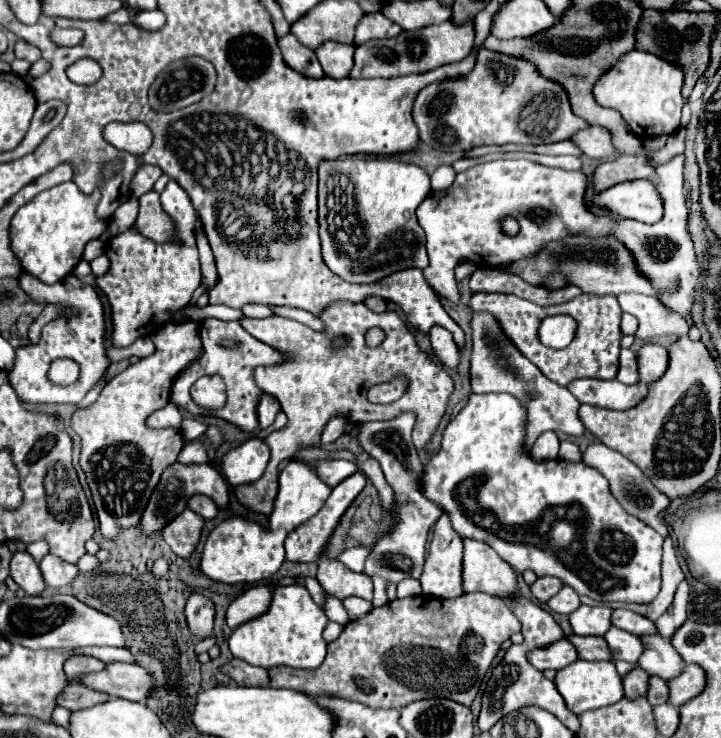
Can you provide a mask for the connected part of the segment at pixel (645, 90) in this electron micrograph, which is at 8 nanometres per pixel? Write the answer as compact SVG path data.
M632 50L620 56L620 62L606 70L594 84L594 100L604 108L614 108L628 122L638 138L652 138L658 134L672 134L680 126L680 112L684 100L680 96L684 74L678 66L662 58Z

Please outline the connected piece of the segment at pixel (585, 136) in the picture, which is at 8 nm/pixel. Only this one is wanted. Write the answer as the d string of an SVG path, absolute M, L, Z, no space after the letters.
M588 126L584 130L578 130L576 134L572 134L570 140L582 150L582 154L586 154L590 158L616 156L616 150L610 142L610 134L602 126Z

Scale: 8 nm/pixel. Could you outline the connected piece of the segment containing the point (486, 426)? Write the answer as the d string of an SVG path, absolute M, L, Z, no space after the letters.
M506 392L500 394L470 394L468 396L468 406L464 406L464 410L460 410L460 414L450 420L450 424L444 430L444 438L442 438L442 448L438 454L434 454L430 458L430 462L424 468L424 476L422 476L422 486L424 486L424 496L438 502L444 512L448 512L452 526L456 528L456 532L462 538L476 538L486 542L488 546L492 546L498 556L502 560L506 560L510 566L514 566L518 572L524 570L534 570L536 576L556 576L560 578L564 584L572 586L578 594L586 594L598 602L636 602L636 604L648 604L652 602L658 592L660 592L660 562L662 562L662 536L652 530L648 524L644 524L642 520L638 520L636 516L628 514L612 496L610 488L608 488L608 480L596 470L586 466L584 462L566 462L564 460L548 460L548 462L536 462L526 450L524 450L523 438L525 436L525 423L527 412L524 406L520 406L520 402Z

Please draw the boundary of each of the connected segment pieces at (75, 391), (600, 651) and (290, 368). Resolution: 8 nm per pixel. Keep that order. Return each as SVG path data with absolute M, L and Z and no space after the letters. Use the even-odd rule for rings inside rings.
M22 270L18 278L20 288L34 298L36 304L48 306L48 302L56 302L56 306L72 306L76 314L64 322L48 322L42 328L42 338L36 346L20 346L16 350L16 360L14 368L8 372L10 384L16 390L20 402L24 404L78 404L86 392L96 384L96 380L104 374L104 370L110 366L110 362L104 356L104 310L102 302L96 294L96 290L90 284L82 284L74 274L66 276L62 282L56 282L54 286L48 286L34 278L30 272ZM56 358L68 358L78 362L80 366L80 376L74 384L70 386L60 386L56 382L50 382L48 378L48 368L52 360Z
M570 634L566 640L576 646L576 652L582 660L608 660L610 656L604 638L580 638L578 634Z
M332 302L320 312L318 318L324 322L322 332L316 332L296 320L282 316L268 316L262 320L256 318L240 320L240 326L248 334L252 334L260 342L280 352L294 356L294 362L290 364L258 366L254 370L256 386L262 392L274 396L288 416L288 424L282 430L276 430L270 436L266 436L266 444L272 450L272 460L263 476L252 484L242 484L234 488L238 501L252 508L254 512L262 514L272 512L272 502L278 492L278 464L282 460L288 460L302 448L320 446L320 436L332 418L342 416L348 418L352 424L360 426L360 418L382 420L382 418L394 418L408 410L416 412L412 442L418 450L424 450L440 424L446 412L448 398L454 390L454 380L450 378L450 374L428 352L418 348L412 332L408 330L398 312L386 310L382 314L376 314L360 302ZM372 326L382 328L386 334L384 342L376 348L368 348L364 342L364 334ZM338 334L348 336L348 346L340 352L332 352L330 340ZM400 372L406 374L410 382L406 394L400 400L392 404L368 402L366 392L370 386L374 386L376 382L390 380Z

